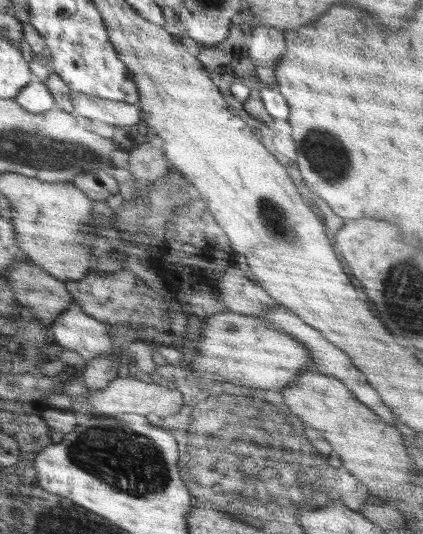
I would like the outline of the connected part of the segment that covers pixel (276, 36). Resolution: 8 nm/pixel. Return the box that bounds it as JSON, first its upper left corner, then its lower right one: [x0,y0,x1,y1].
[248,24,286,67]

